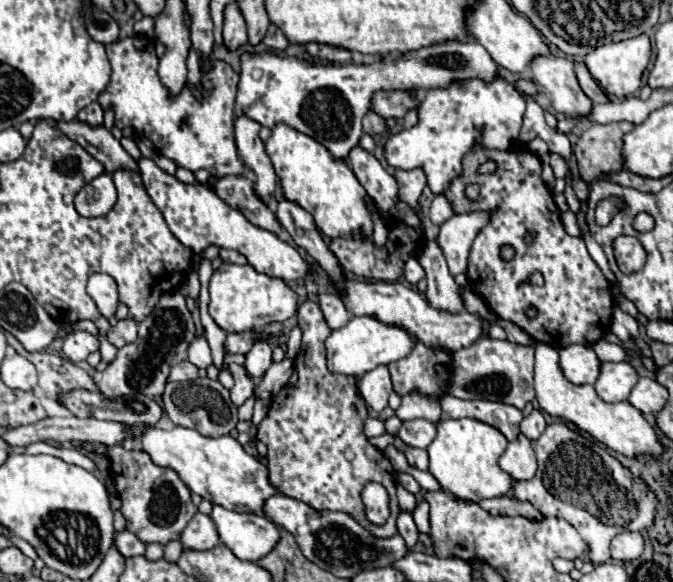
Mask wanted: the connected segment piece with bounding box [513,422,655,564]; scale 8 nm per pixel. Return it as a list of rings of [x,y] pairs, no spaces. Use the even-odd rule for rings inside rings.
[[[555,422],[533,442],[533,450],[539,460],[539,470],[533,480],[513,484],[515,500],[531,502],[543,516],[561,516],[567,520],[587,542],[589,560],[593,564],[611,560],[609,542],[617,534],[651,526],[655,516],[655,494],[637,482],[635,498],[635,480],[633,492],[619,488],[613,480],[613,470],[619,468],[619,462],[613,460],[599,442],[585,440],[563,422]]]

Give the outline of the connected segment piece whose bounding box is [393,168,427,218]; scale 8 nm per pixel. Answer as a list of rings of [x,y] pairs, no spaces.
[[[415,168],[411,172],[395,170],[393,176],[399,184],[399,200],[403,200],[421,218],[423,212],[421,212],[421,206],[419,206],[419,198],[421,198],[423,188],[427,186],[427,178],[425,178],[423,170],[419,170],[419,168]]]

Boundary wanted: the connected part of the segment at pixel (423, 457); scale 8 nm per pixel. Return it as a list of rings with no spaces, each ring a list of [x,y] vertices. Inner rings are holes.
[[[407,448],[405,450],[405,458],[409,462],[409,466],[417,468],[417,470],[429,470],[429,458],[427,452],[421,448]]]

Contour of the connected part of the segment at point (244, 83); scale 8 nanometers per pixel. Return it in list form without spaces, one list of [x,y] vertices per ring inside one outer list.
[[[473,40],[435,42],[417,52],[401,54],[395,60],[383,58],[371,66],[323,66],[277,54],[243,54],[241,66],[243,70],[235,102],[235,116],[249,116],[267,128],[273,128],[279,122],[289,124],[291,128],[323,144],[335,160],[347,160],[351,148],[357,146],[363,134],[361,118],[371,106],[373,92],[445,88],[455,78],[491,80],[497,74],[497,64],[493,58]]]

